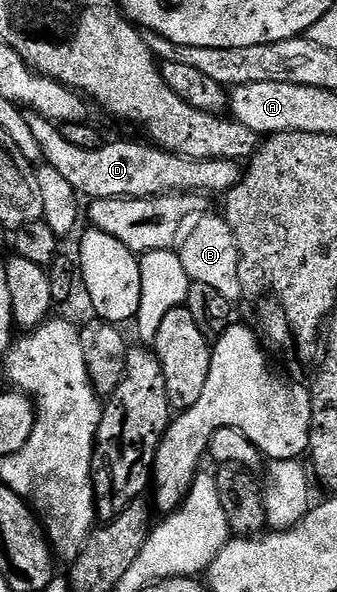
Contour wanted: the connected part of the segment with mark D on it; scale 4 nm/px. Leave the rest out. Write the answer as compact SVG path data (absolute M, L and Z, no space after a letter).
M33 113L28 116L32 136L42 149L43 160L48 166L59 173L59 177L66 181L77 190L78 196L86 200L95 199L155 199L158 195L172 195L174 193L198 193L206 191L209 195L224 196L237 186L243 174L242 168L236 163L226 159L212 159L211 161L198 161L197 159L184 159L181 155L173 155L170 151L162 151L156 145L145 143L106 143L93 148L80 147L63 139L58 124L44 119L42 115Z

